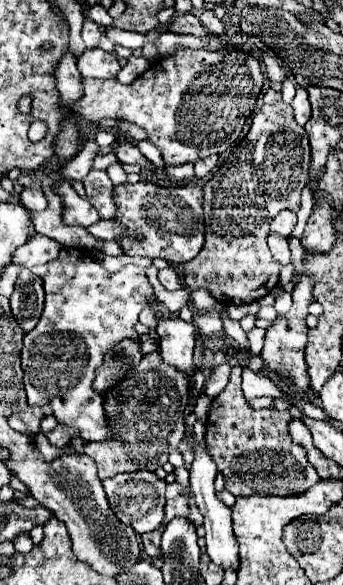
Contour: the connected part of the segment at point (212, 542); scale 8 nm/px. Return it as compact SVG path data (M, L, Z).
M187 430L183 442L193 450L195 454L195 460L191 464L191 470L189 470L189 488L193 492L193 498L195 498L195 504L199 508L199 512L203 514L203 528L205 528L205 542L207 542L207 554L209 558L223 566L223 568L239 568L239 548L237 548L237 542L235 542L235 534L233 534L233 528L231 528L231 510L229 506L225 506L219 498L217 498L217 492L215 492L215 476L217 476L217 466L215 466L215 460L211 458L211 454L207 454L207 448L203 444L199 444L195 440L195 434L193 430Z

